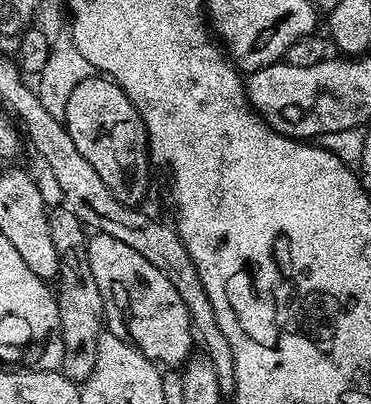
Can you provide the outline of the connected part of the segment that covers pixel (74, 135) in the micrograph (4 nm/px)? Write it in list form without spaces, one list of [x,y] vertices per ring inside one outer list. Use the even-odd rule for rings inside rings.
[[[106,76],[86,78],[70,93],[61,121],[73,144],[77,144],[77,152],[81,152],[81,156],[93,164],[93,172],[105,180],[105,188],[127,206],[138,207],[147,194],[153,163],[147,153],[147,129],[129,96]]]

